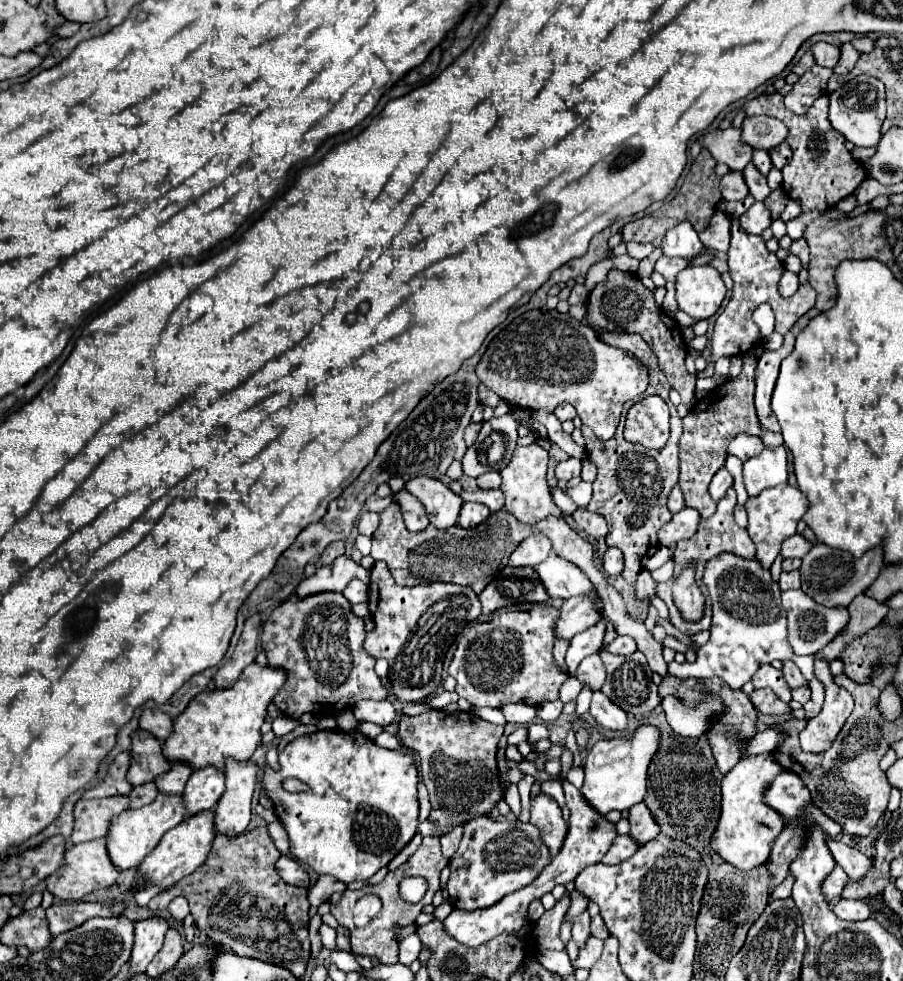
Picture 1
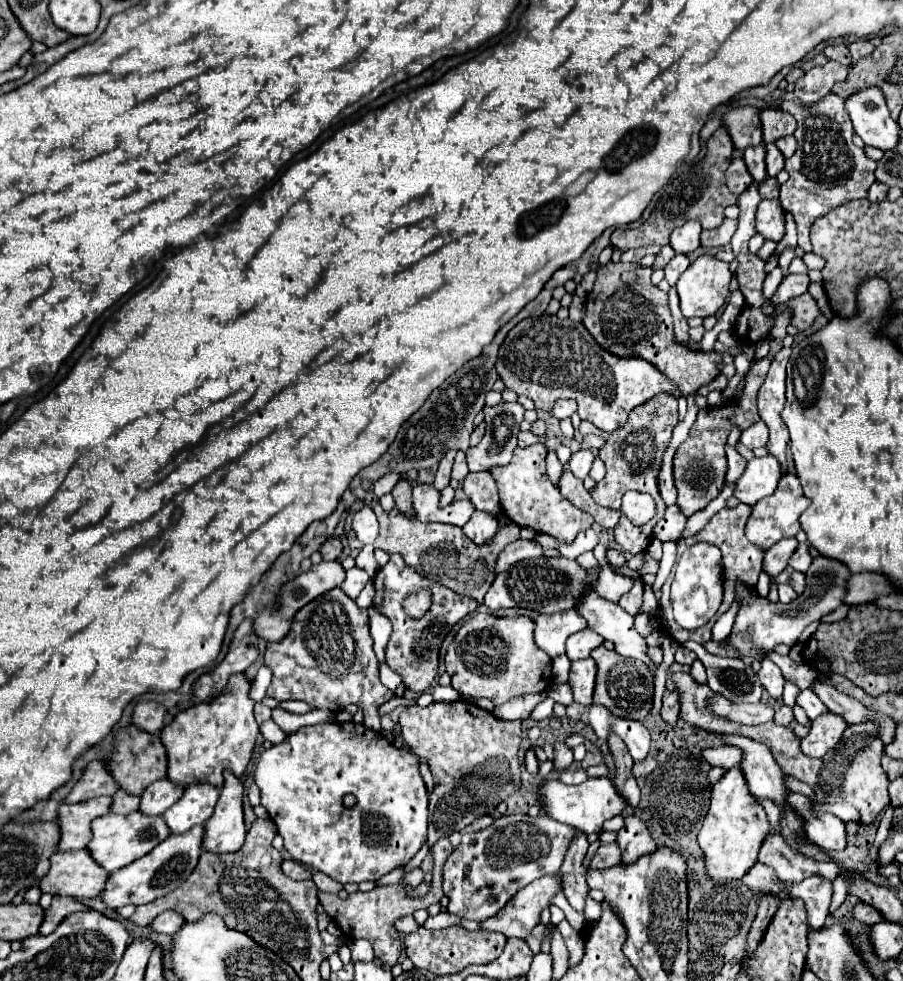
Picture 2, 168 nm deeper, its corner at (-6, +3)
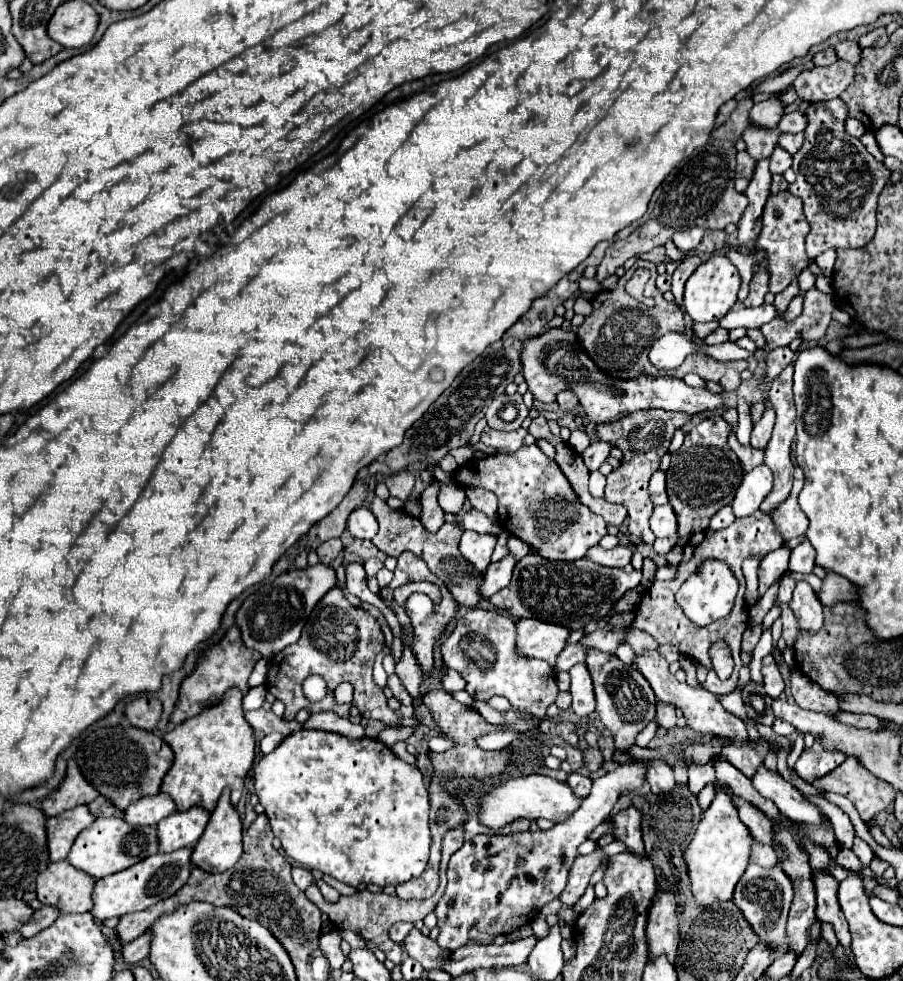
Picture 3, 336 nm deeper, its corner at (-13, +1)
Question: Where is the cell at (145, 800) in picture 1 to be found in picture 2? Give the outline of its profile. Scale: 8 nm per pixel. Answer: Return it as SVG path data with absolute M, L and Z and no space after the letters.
M118 790L118 792L114 794L112 812L116 812L116 814L130 814L130 812L138 810L138 802L140 802L140 796L126 794L124 790Z

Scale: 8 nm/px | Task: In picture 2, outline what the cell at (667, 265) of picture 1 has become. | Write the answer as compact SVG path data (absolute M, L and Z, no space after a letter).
M676 254L676 256L668 262L668 266L664 268L668 284L676 284L678 278L680 278L680 274L688 268L688 264L690 264L690 262L688 262L688 256L684 256L684 254Z

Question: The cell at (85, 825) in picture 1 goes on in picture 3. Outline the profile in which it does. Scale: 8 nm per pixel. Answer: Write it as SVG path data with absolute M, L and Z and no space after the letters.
M77 806L73 810L59 814L59 816L47 818L45 830L49 836L49 862L65 860L77 834L81 830L89 828L89 824L93 824L93 820L95 818L87 810L87 806Z

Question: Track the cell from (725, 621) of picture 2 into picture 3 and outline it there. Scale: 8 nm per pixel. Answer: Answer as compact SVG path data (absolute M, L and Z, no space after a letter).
M783 546L779 550L769 552L769 556L765 556L765 560L761 560L758 569L758 594L760 598L769 590L771 584L775 584L787 572L789 554L791 554L791 550Z

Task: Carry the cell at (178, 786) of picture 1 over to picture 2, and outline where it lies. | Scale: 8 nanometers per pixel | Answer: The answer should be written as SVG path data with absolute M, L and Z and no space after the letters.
M162 778L158 782L152 782L144 790L142 802L140 802L140 810L144 814L150 814L150 816L164 814L182 794L184 794L182 786L174 786L174 784L170 784L168 778Z

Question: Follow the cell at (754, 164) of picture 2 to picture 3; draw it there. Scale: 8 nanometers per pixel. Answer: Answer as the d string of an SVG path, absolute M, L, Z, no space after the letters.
M749 124L743 132L743 140L747 144L747 152L753 160L761 160L761 158L769 158L773 148L777 146L777 138L779 138L779 130L777 128L757 128L753 124Z

